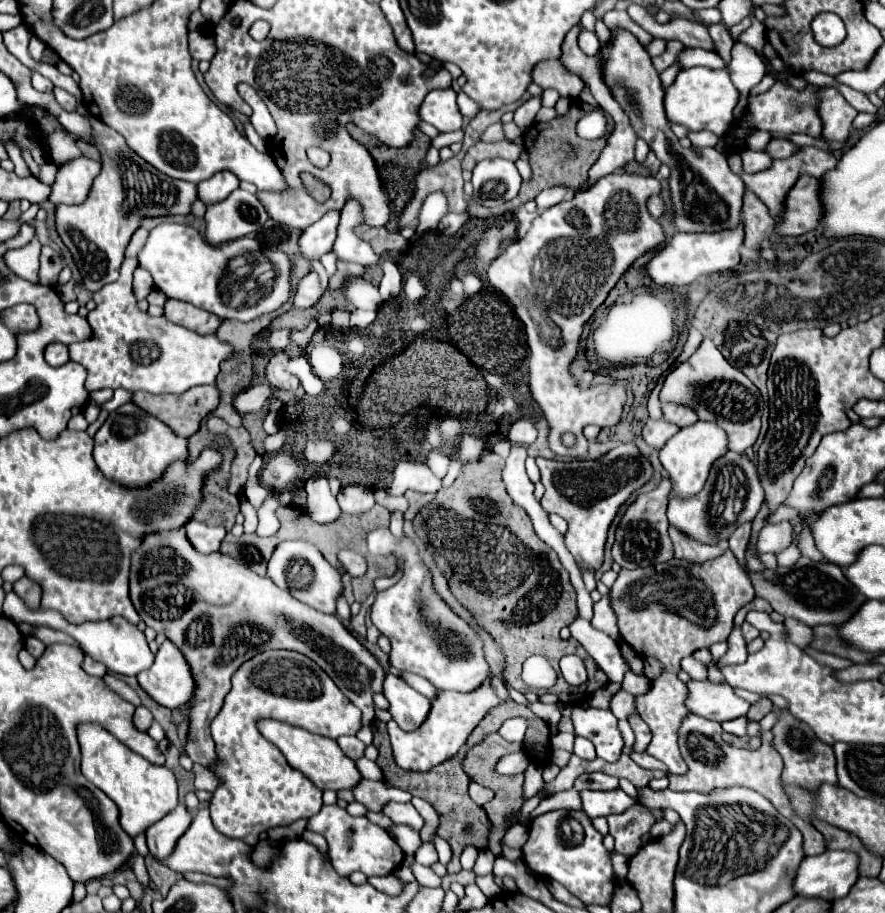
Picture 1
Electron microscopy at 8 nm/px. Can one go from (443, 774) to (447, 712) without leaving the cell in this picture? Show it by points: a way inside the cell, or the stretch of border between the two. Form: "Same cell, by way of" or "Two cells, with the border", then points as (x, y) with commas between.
Two cells, with the border (422, 771), (430, 771), (431, 768), (455, 756), (463, 747), (471, 732), (475, 730), (479, 722), (484, 718)

